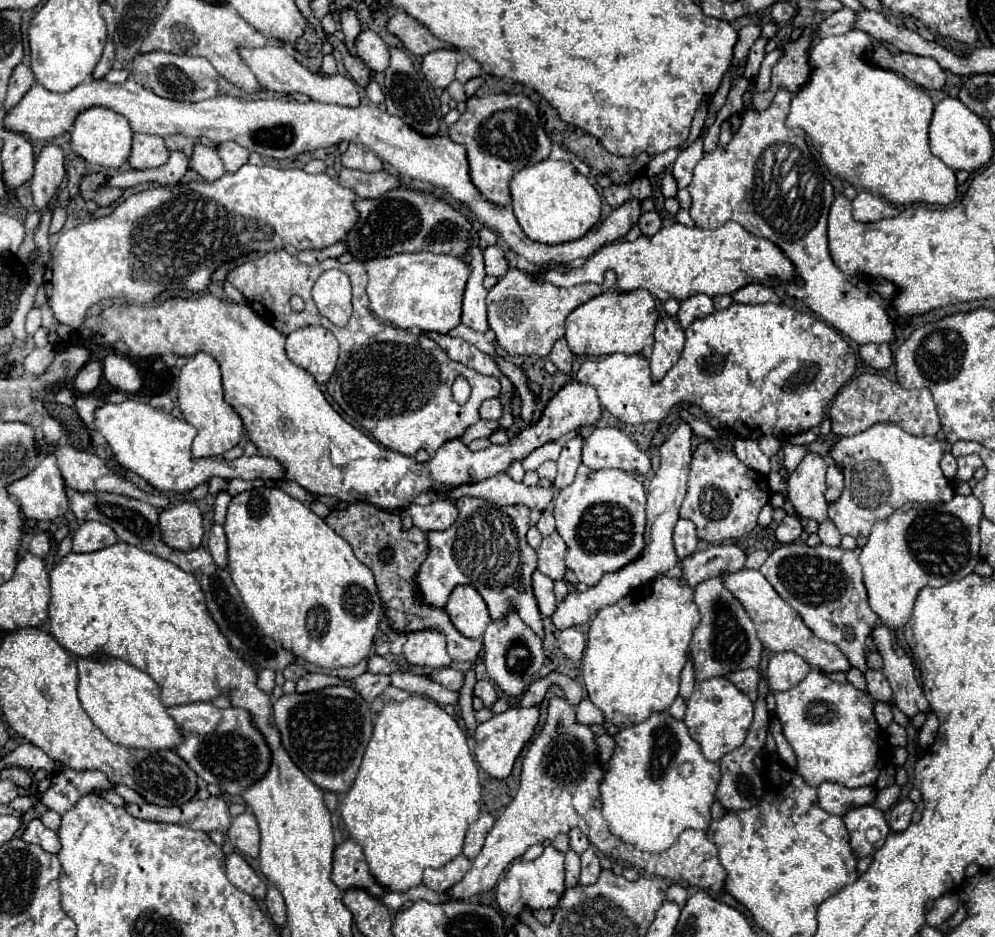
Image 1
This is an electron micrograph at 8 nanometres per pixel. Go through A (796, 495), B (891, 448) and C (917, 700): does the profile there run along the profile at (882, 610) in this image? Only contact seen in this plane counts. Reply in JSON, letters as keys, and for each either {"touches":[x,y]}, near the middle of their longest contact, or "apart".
{"A":"apart","B":{"touches":[905,503]},"C":{"touches":[887,627]}}

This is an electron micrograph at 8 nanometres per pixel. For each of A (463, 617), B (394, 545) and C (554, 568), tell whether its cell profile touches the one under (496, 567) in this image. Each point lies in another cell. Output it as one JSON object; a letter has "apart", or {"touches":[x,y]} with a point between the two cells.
{"A":{"touches":[476,591]},"B":{"touches":[418,582]},"C":{"touches":[537,558]}}

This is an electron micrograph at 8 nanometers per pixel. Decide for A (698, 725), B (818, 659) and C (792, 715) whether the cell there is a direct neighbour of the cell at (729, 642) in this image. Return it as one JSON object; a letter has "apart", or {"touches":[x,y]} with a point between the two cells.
{"A":{"touches":[710,678]},"B":{"touches":[746,613]},"C":"apart"}

